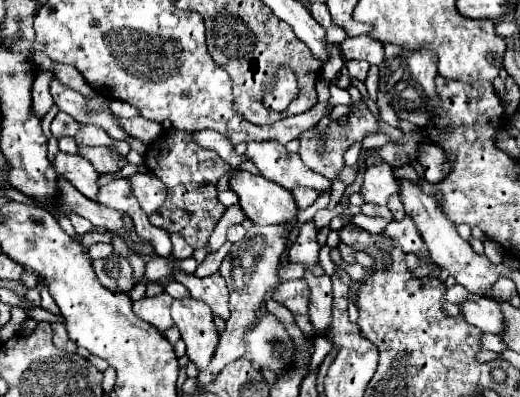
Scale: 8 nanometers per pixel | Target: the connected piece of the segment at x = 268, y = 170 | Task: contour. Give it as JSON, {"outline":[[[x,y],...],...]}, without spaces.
{"outline":[[[263,141],[263,143],[247,143],[247,155],[257,165],[263,177],[269,181],[293,191],[295,187],[309,187],[315,189],[319,195],[329,191],[329,181],[305,169],[301,157],[297,153],[289,153],[277,141]]]}

